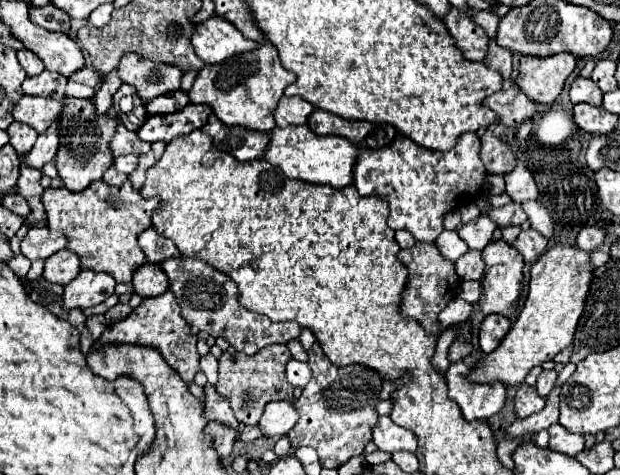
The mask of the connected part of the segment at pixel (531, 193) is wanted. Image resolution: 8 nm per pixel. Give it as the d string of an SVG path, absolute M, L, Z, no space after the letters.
M521 163L517 165L517 169L513 169L513 173L505 175L505 183L507 183L507 195L517 203L537 199L537 195L539 195L533 175Z

